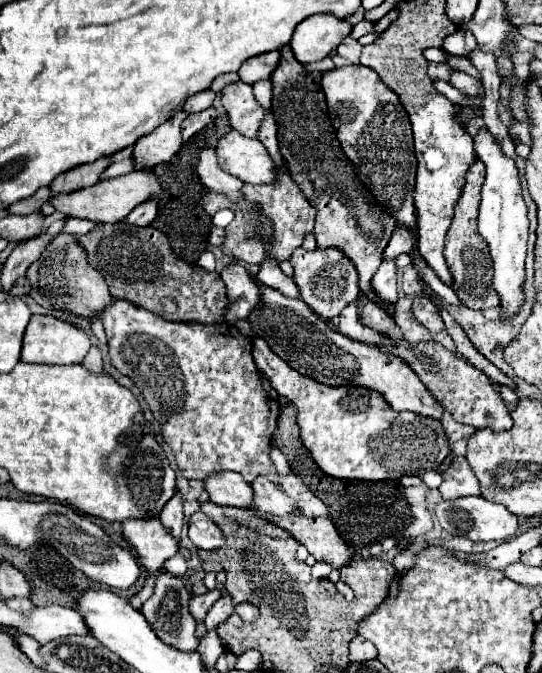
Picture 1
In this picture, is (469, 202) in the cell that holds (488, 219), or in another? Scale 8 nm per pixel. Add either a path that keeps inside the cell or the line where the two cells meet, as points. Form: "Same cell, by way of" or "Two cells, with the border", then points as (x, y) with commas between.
Two cells, with the border (477, 158), (483, 161), (486, 168), (486, 178), (482, 187), (482, 200), (480, 210), (478, 211), (478, 231), (487, 241), (494, 274)

